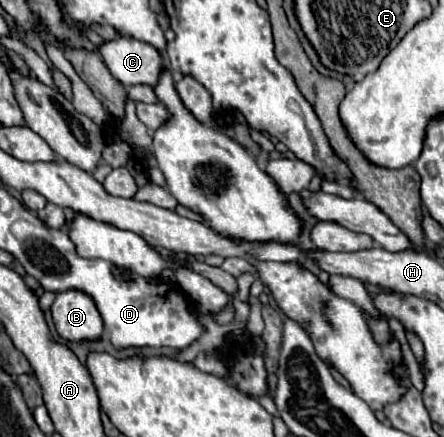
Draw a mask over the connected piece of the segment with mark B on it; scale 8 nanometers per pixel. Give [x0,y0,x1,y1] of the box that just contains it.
[51,289,103,341]

